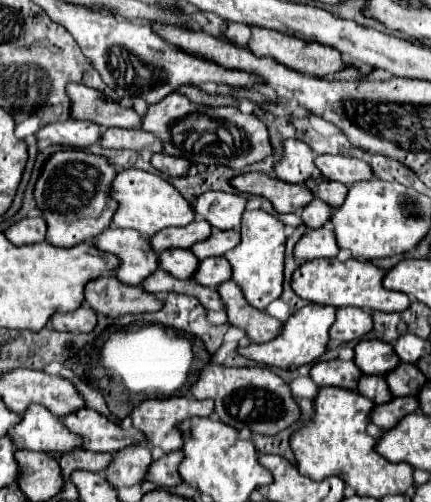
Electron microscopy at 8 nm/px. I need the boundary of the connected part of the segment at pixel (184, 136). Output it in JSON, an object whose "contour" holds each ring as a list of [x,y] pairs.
{"contour":[[[172,92],[164,100],[152,104],[144,116],[142,130],[152,132],[156,138],[160,138],[166,154],[186,158],[192,164],[222,164],[234,170],[242,170],[272,154],[268,128],[256,114],[242,114],[236,106],[212,108],[192,104],[180,92]]]}

